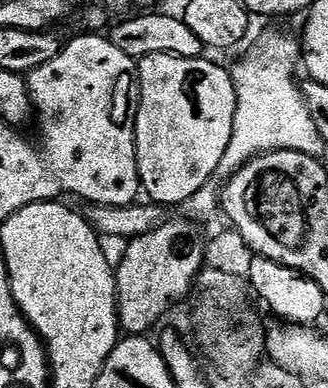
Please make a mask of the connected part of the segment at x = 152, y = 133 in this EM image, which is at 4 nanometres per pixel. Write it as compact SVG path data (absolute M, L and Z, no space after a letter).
M150 55L138 60L139 112L135 118L135 152L139 181L145 195L155 205L181 205L197 189L212 182L223 164L229 137L233 137L233 117L237 113L237 93L231 72L210 63L207 57L186 59L172 55Z

